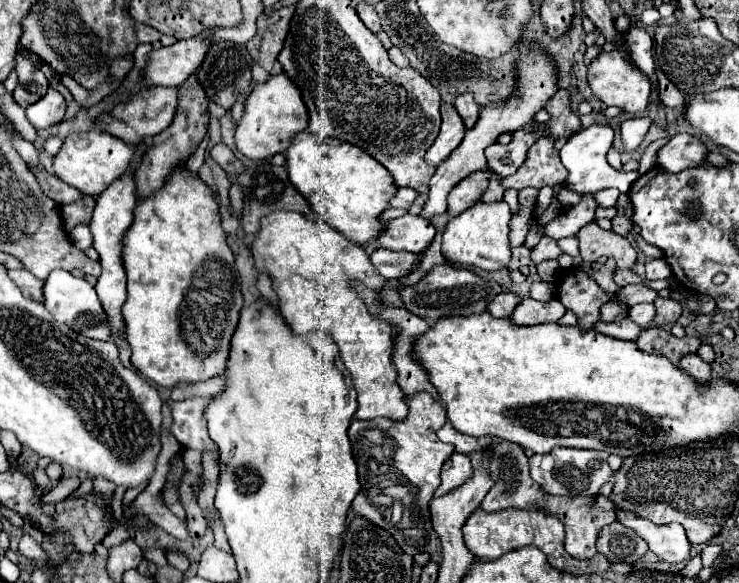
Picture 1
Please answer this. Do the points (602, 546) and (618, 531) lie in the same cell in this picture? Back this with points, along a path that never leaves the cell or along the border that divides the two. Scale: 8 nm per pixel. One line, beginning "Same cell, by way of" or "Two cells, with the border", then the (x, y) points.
Same cell, by way of (605, 539)

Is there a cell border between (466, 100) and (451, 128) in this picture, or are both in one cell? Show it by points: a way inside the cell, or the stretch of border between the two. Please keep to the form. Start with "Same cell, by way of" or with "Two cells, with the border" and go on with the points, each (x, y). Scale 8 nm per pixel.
Two cells, with the border (453, 104), (453, 106), (458, 110), (460, 117), (462, 117), (464, 125), (467, 127), (467, 130)

